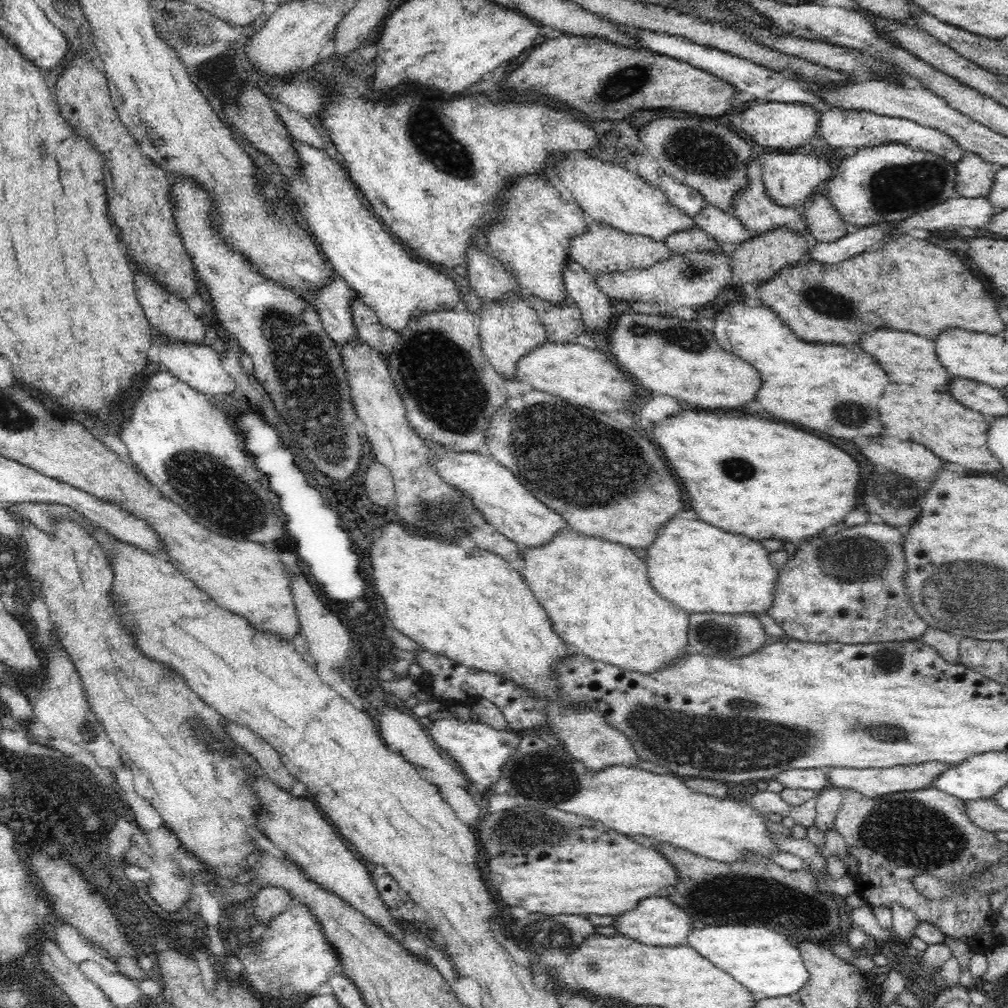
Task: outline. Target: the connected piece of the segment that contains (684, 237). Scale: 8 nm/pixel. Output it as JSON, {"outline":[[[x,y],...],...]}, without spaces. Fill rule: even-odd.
{"outline":[[[699,227],[674,233],[664,243],[671,251],[680,254],[690,251],[724,251],[724,246]]]}

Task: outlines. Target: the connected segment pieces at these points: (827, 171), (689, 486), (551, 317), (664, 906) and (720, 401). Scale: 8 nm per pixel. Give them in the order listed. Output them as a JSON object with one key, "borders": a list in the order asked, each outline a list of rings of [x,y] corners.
{"borders":[[[[766,152],[757,158],[757,163],[760,165],[761,177],[770,198],[778,205],[787,207],[791,207],[792,204],[803,205],[819,191],[825,194],[826,182],[834,172],[830,164],[817,154]]],[[[684,410],[664,422],[654,422],[650,432],[654,434],[654,444],[662,450],[666,460],[670,446],[670,466],[674,476],[682,482],[686,502],[696,516],[702,518],[702,522],[710,522],[710,526],[718,526],[726,532],[742,534],[754,540],[774,538],[784,544],[799,545],[800,540],[814,536],[828,526],[840,524],[844,516],[858,506],[858,462],[834,444],[788,424],[768,422],[750,414]]],[[[529,295],[528,302],[537,312],[539,321],[546,328],[547,340],[555,343],[576,343],[587,332],[580,309],[572,300],[564,304],[551,304],[538,296]]],[[[654,897],[638,901],[632,910],[615,916],[612,926],[618,930],[618,934],[646,946],[678,947],[687,945],[687,936],[694,929],[690,922],[692,922],[690,914],[680,906],[674,906],[669,898]]],[[[620,310],[611,322],[610,334],[607,343],[610,344],[610,352],[616,358],[623,370],[630,377],[640,382],[646,390],[652,390],[654,394],[666,394],[678,400],[684,400],[686,404],[700,406],[700,408],[738,408],[744,402],[754,402],[754,396],[760,388],[760,376],[754,366],[742,362],[724,349],[714,339],[713,332],[700,328],[697,320],[682,320],[672,316],[654,316],[651,314],[633,313]]]]}

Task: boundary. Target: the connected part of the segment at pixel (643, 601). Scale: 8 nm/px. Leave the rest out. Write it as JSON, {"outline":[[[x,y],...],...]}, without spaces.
{"outline":[[[570,528],[560,529],[553,537],[552,542],[546,546],[528,548],[521,552],[521,559],[524,568],[520,568],[521,577],[527,582],[529,589],[534,593],[540,606],[546,611],[554,632],[571,648],[576,654],[582,654],[595,661],[605,662],[612,666],[618,666],[629,671],[636,671],[642,674],[650,674],[670,663],[673,663],[680,655],[690,653],[690,646],[687,641],[687,626],[689,623],[689,612],[674,606],[665,598],[662,598],[650,584],[647,577],[646,561],[639,558],[630,547],[607,542],[603,538],[586,536],[574,532]]]}

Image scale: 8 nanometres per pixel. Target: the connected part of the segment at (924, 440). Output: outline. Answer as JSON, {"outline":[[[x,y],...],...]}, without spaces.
{"outline":[[[888,383],[884,390],[878,404],[884,434],[921,444],[945,462],[958,464],[967,470],[1002,470],[1003,466],[987,447],[987,426],[993,419],[991,415],[960,405],[946,391],[924,391],[919,385],[907,383]]]}

